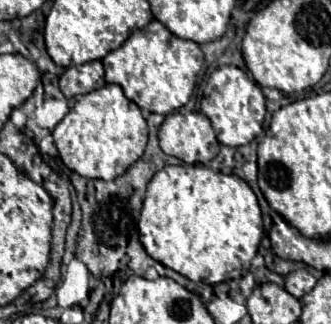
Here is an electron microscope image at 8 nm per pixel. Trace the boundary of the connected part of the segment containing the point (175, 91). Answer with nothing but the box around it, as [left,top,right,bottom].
[103,19,205,115]

